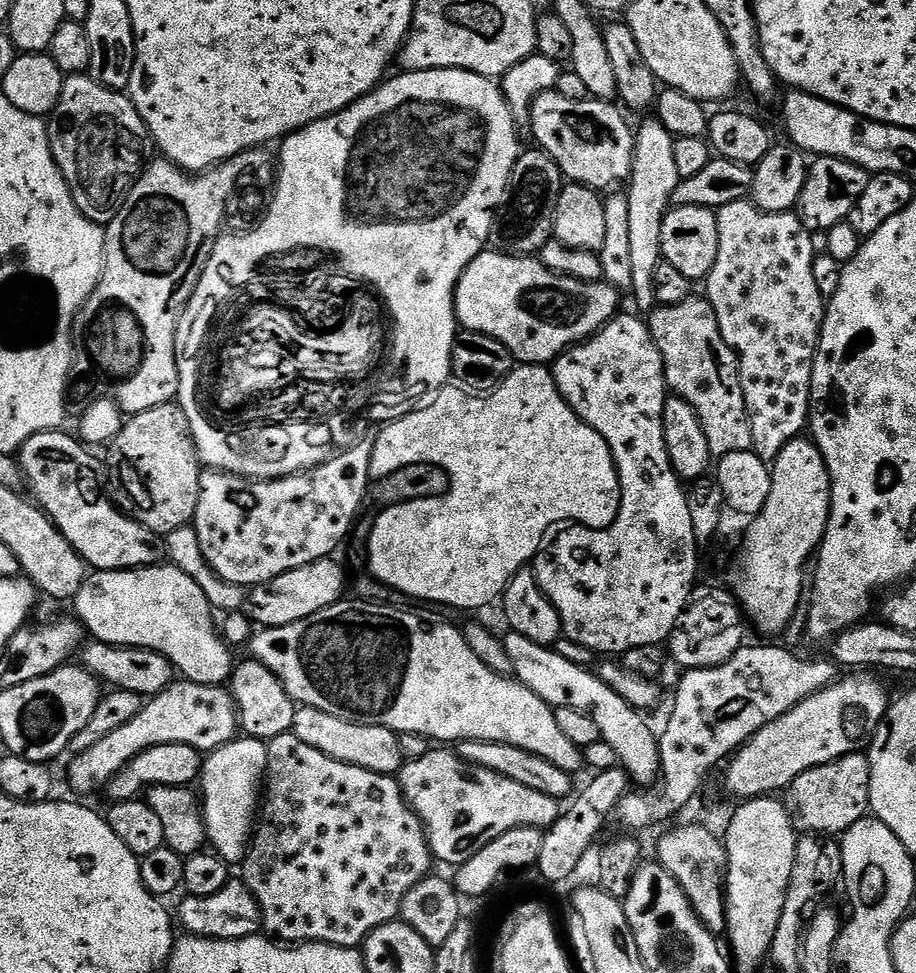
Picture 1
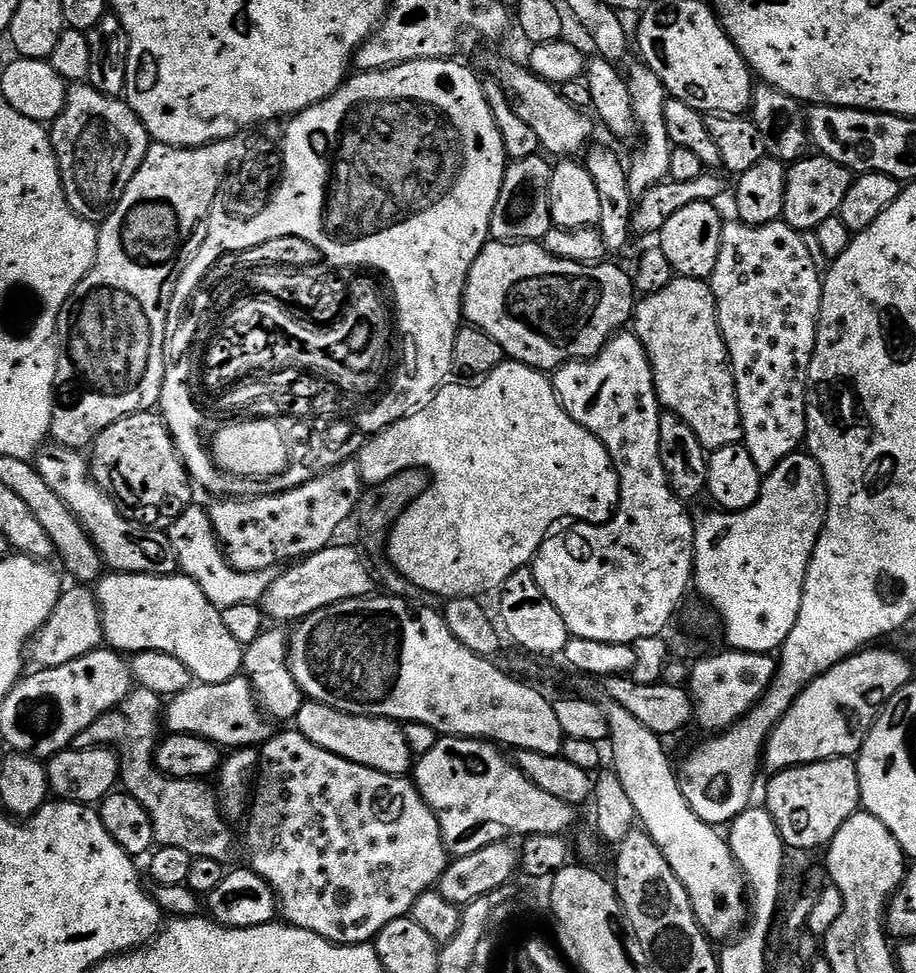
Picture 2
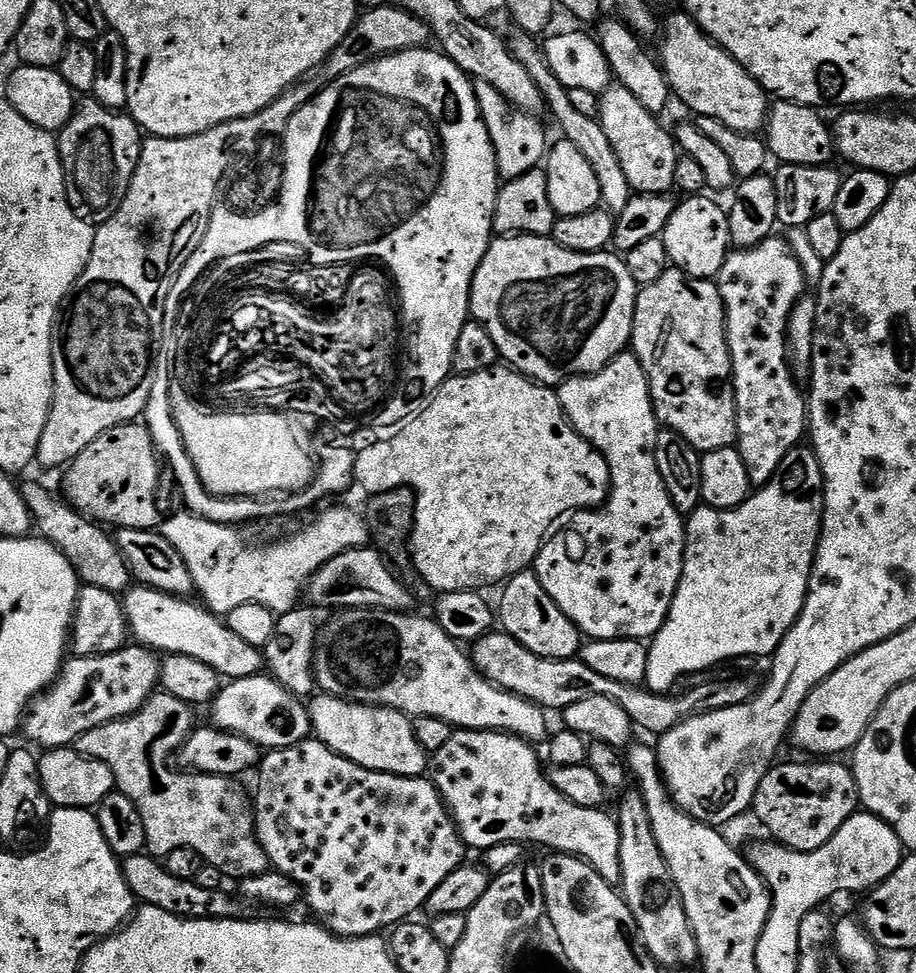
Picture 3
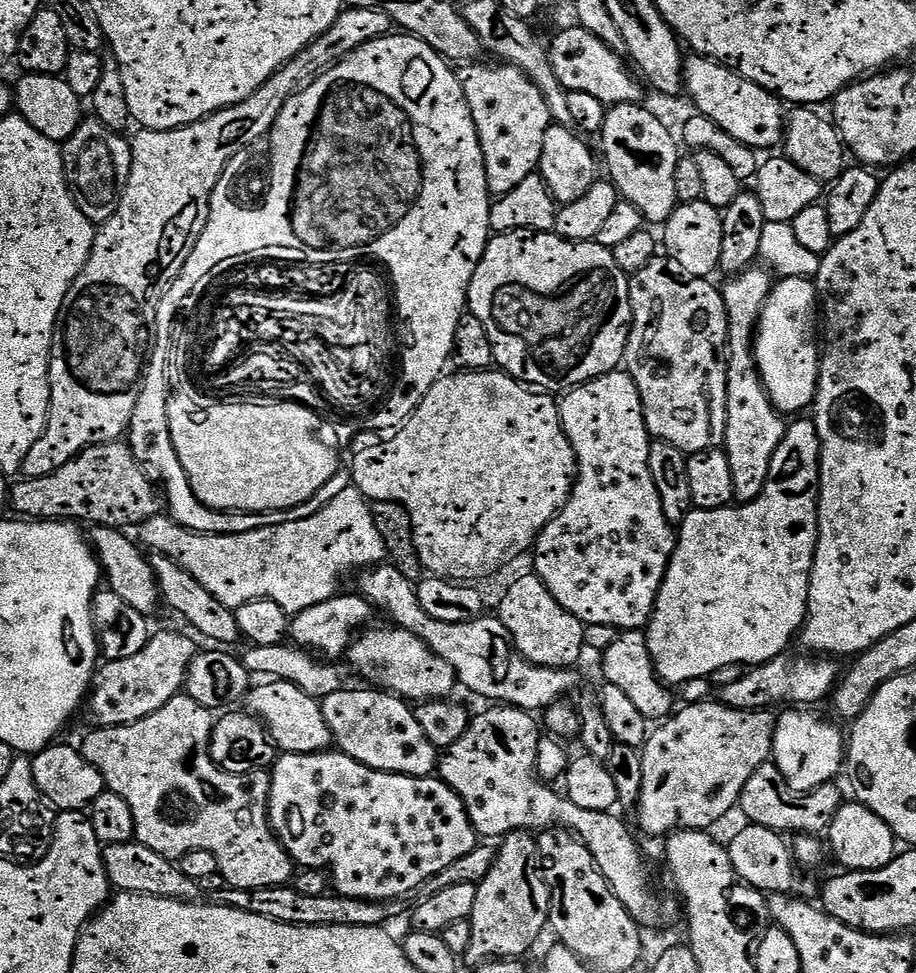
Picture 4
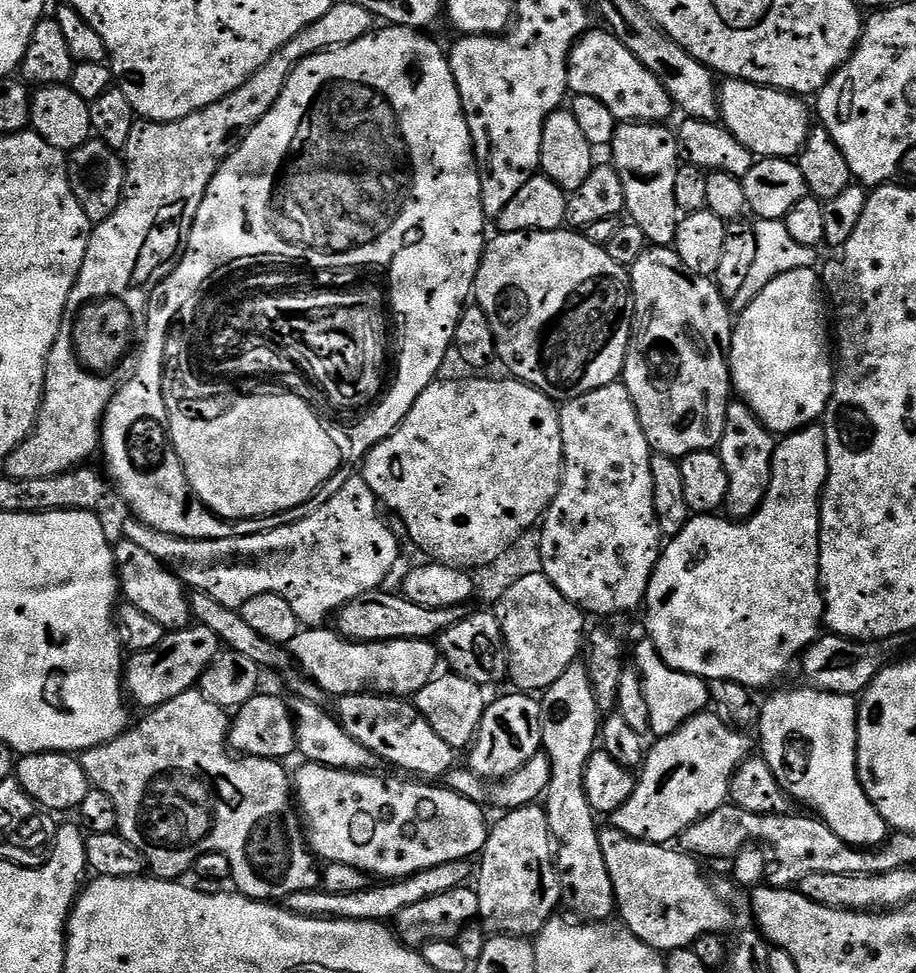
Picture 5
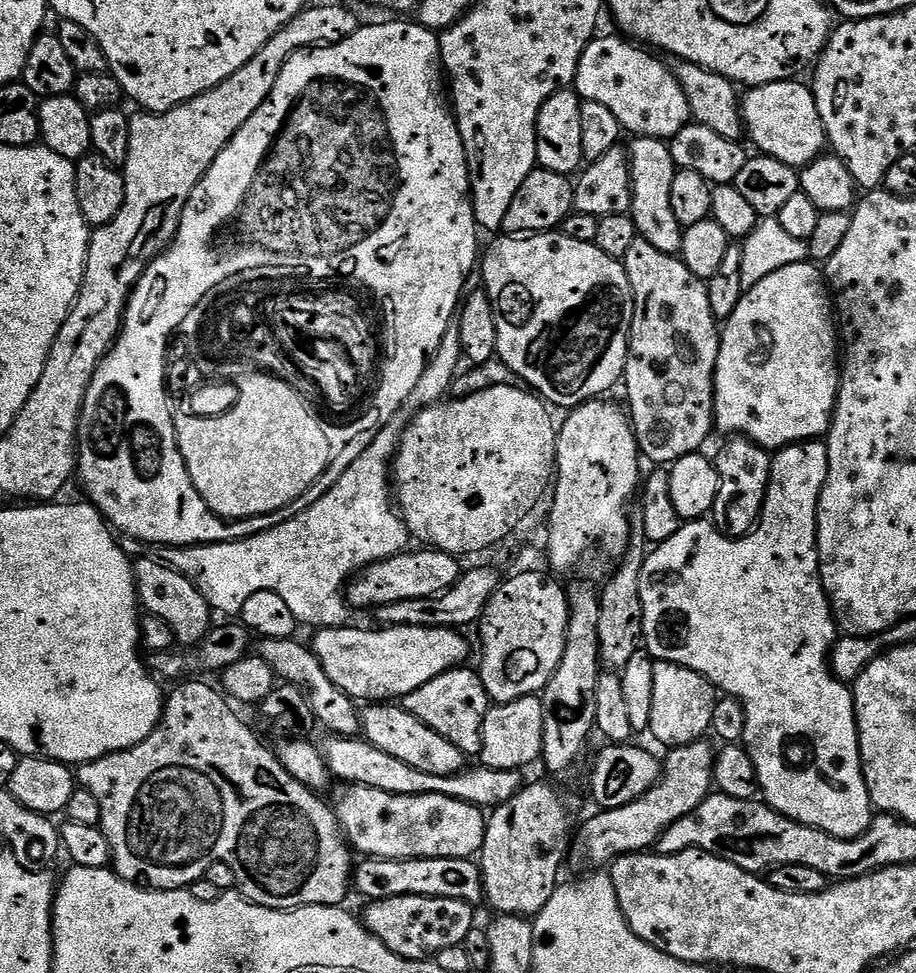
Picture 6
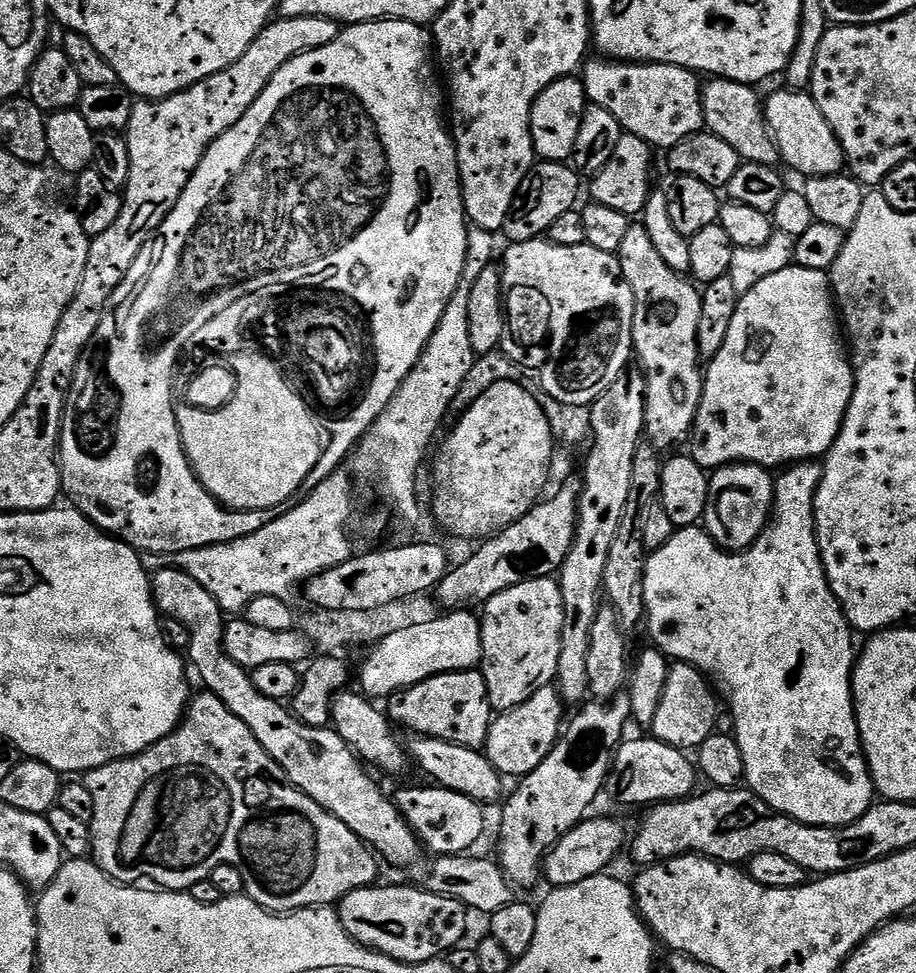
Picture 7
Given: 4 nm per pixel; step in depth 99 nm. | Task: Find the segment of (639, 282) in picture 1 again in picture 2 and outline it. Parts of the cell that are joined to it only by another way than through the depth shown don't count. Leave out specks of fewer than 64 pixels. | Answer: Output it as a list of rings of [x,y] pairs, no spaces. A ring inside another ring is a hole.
[[[636,62],[632,69],[627,69],[626,79],[638,132],[641,137],[644,135],[644,145],[633,154],[632,164],[627,165],[630,194],[633,198],[638,198],[646,194],[646,190],[669,179],[670,154],[674,147],[666,130],[666,102],[670,97],[664,88],[662,78],[658,78],[658,74],[654,74],[654,70],[650,70],[643,62]]]

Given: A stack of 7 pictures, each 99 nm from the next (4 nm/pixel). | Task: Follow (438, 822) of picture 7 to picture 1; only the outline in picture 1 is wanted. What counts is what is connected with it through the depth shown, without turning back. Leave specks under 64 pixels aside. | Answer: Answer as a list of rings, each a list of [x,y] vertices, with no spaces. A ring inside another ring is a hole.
[[[291,732],[267,741],[268,770],[266,783],[262,788],[262,807],[258,812],[258,823],[254,829],[252,843],[248,846],[248,854],[242,861],[242,879],[244,885],[254,894],[260,907],[260,922],[263,931],[269,937],[295,946],[302,943],[333,944],[339,948],[359,949],[364,939],[378,926],[388,924],[397,919],[400,907],[406,894],[418,886],[433,871],[434,857],[428,845],[428,836],[424,833],[424,824],[418,814],[409,806],[400,788],[400,781],[395,775],[383,776],[381,772],[371,772],[362,766],[347,764],[341,760],[322,754],[322,750],[314,750],[314,746],[306,746]]]

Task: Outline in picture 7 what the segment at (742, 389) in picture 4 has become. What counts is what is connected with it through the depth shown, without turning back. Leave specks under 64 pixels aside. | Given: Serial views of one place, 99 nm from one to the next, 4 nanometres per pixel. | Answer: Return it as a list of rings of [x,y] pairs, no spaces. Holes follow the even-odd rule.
[[[726,464],[711,473],[702,527],[719,548],[730,552],[742,552],[764,533],[764,527],[770,519],[774,497],[776,497],[776,486],[773,473],[769,469],[760,464]]]

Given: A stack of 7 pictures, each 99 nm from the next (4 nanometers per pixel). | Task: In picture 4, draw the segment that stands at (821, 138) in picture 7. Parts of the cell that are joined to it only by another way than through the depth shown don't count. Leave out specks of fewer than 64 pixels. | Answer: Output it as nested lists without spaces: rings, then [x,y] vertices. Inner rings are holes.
[[[692,54],[687,57],[682,69],[682,84],[686,89],[686,96],[688,92],[689,98],[696,103],[695,111],[718,122],[718,126],[722,126],[726,134],[738,138],[738,142],[763,150],[772,148],[775,144],[777,147],[783,141],[786,131],[786,108],[780,97],[742,78],[732,68]]]

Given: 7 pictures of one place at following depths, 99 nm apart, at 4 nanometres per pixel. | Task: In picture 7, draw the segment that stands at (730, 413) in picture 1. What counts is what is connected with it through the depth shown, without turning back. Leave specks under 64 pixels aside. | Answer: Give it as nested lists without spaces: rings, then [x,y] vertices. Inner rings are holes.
[[[629,223],[618,255],[622,274],[634,294],[632,350],[635,363],[646,378],[644,436],[647,443],[664,454],[672,450],[667,448],[672,448],[683,440],[685,443],[691,437],[694,418],[698,414],[698,406],[704,393],[704,372],[698,350],[698,317],[702,314],[701,289],[687,275],[670,270],[670,266],[662,262],[662,257],[658,250],[654,250],[654,242],[650,242],[650,234],[646,234],[643,223]]]

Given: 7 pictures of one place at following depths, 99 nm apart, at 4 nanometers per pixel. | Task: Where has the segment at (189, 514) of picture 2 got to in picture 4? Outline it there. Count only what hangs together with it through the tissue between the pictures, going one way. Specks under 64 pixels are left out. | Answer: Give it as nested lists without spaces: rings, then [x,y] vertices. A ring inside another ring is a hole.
[[[349,486],[330,506],[322,506],[318,514],[302,518],[302,522],[215,536],[191,532],[171,515],[157,514],[138,525],[138,540],[149,553],[178,562],[222,606],[235,610],[255,600],[272,600],[294,617],[302,610],[310,610],[310,606],[318,606],[318,602],[334,598],[341,591],[343,576],[385,563],[389,553],[378,526],[374,526],[372,510],[368,497]]]

